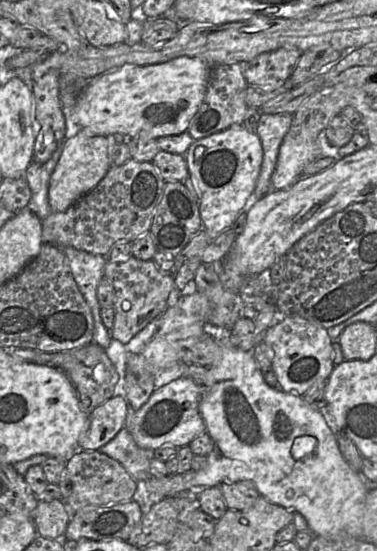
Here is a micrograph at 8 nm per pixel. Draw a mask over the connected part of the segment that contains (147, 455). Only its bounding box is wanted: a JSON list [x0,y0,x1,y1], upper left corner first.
[98,427,152,481]

